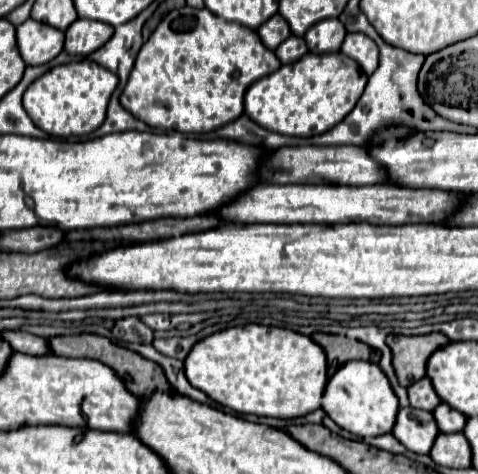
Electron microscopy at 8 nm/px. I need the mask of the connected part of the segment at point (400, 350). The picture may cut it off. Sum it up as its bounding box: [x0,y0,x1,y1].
[388,334,450,388]

